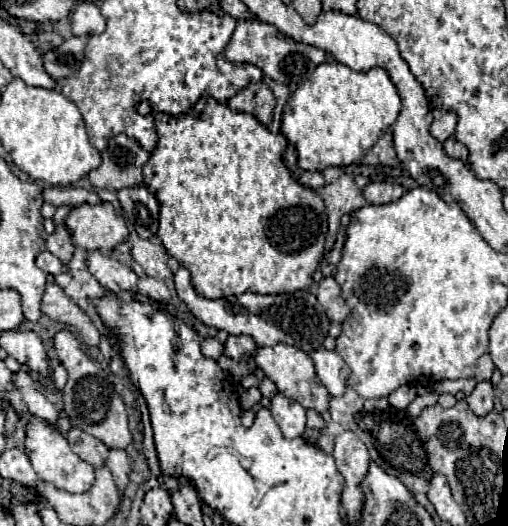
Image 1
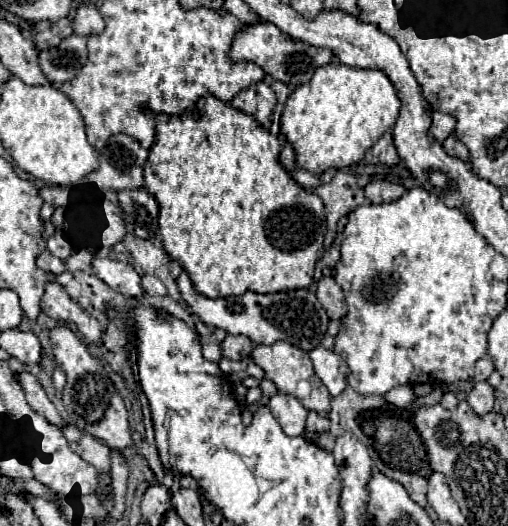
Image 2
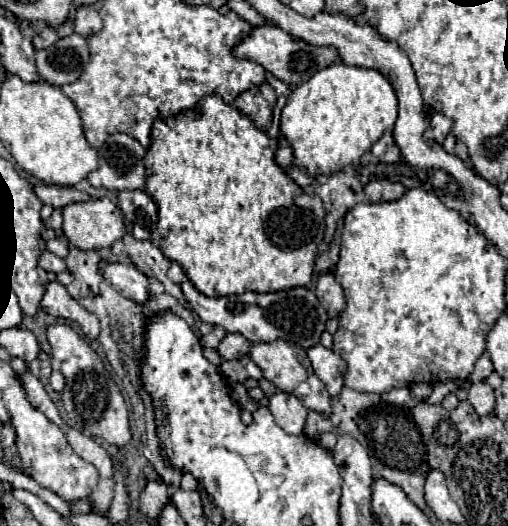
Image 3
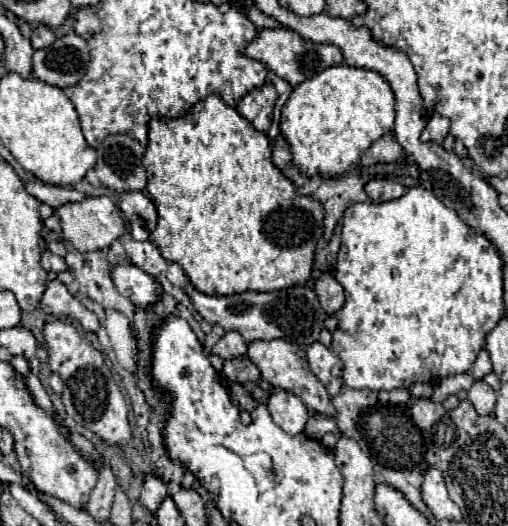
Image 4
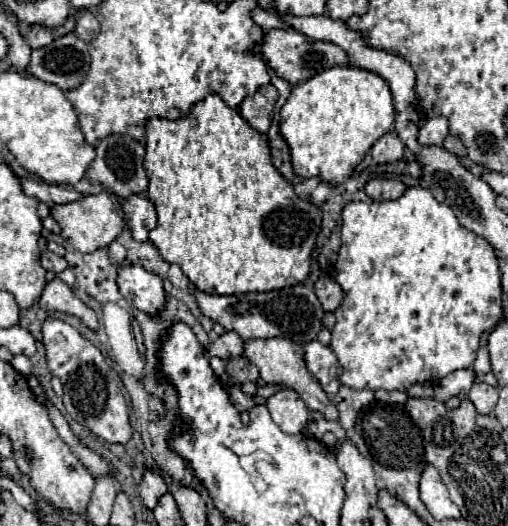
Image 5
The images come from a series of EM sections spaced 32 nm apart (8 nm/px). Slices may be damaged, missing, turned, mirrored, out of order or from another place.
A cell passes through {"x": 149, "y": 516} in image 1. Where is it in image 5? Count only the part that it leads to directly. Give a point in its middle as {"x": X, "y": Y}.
{"x": 153, "y": 487}

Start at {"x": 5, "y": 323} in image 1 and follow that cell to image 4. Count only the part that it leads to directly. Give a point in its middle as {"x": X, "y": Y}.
{"x": 0, "y": 307}

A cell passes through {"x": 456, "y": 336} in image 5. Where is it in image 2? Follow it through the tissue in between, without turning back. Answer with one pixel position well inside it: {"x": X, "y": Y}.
{"x": 422, "y": 288}

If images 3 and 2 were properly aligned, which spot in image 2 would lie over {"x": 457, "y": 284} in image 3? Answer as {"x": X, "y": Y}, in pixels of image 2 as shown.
{"x": 457, "y": 284}

